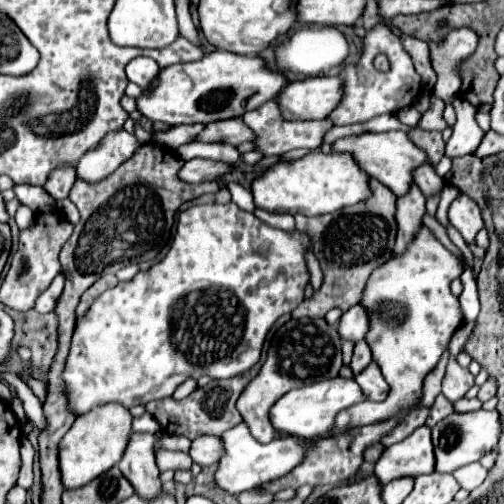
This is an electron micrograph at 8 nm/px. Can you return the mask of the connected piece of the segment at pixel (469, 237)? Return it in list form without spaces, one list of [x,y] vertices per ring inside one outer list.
[[[458,194],[458,198],[452,202],[452,206],[448,210],[448,218],[450,218],[452,226],[460,230],[460,234],[464,236],[464,240],[468,244],[472,244],[478,230],[484,228],[476,202],[472,202],[466,194]]]

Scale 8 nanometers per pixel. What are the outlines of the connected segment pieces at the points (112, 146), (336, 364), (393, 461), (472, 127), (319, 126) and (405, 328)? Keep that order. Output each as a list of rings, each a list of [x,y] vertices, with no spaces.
[[[126,130],[108,132],[96,148],[88,150],[80,158],[76,172],[88,182],[98,182],[106,178],[106,174],[112,174],[124,160],[128,160],[134,150],[138,150],[138,146],[140,142]]]
[[[292,318],[278,330],[268,350],[268,358],[260,368],[260,374],[246,386],[246,390],[238,398],[238,410],[258,442],[274,440],[276,430],[270,426],[266,412],[282,394],[298,386],[338,376],[338,370],[342,368],[340,346],[342,340],[338,338],[336,328],[332,328],[324,318],[300,318],[300,320]]]
[[[420,426],[402,442],[386,448],[374,468],[382,486],[396,478],[416,478],[430,472],[434,472],[434,450],[428,426]]]
[[[460,96],[456,97],[452,106],[456,110],[456,124],[454,124],[454,132],[452,132],[450,140],[446,142],[446,152],[444,154],[448,158],[474,154],[474,150],[478,148],[478,144],[484,136],[484,132],[476,124],[477,108]]]
[[[264,102],[262,106],[258,106],[256,110],[250,110],[244,114],[244,122],[256,132],[256,144],[258,150],[264,156],[272,156],[272,154],[286,154],[294,148],[320,148],[322,146],[322,136],[328,128],[332,128],[332,124],[328,120],[310,120],[310,122],[286,122],[280,116],[278,104],[276,102]]]
[[[420,226],[414,234],[414,240],[406,248],[406,254],[392,254],[388,262],[370,274],[360,300],[370,320],[364,340],[372,350],[374,362],[380,366],[386,382],[390,384],[390,394],[384,402],[360,402],[342,410],[336,414],[330,432],[310,438],[308,442],[316,444],[322,438],[344,434],[360,426],[386,422],[398,416],[402,410],[412,410],[420,404],[424,378],[436,368],[440,356],[448,348],[452,334],[464,322],[460,302],[450,292],[450,282],[462,272],[462,260],[450,252],[430,232],[430,228]]]

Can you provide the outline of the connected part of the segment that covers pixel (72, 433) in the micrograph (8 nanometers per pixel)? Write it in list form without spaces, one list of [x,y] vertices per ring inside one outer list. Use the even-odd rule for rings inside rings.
[[[108,402],[104,406],[96,406],[90,412],[76,418],[68,434],[60,444],[60,472],[64,488],[78,488],[94,480],[96,476],[110,470],[122,458],[130,434],[132,434],[132,414],[128,408],[116,402]]]

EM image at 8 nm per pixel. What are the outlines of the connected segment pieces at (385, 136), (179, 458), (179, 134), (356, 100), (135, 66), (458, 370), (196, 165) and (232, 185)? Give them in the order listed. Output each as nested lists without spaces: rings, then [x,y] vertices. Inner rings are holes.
[[[364,132],[364,134],[344,136],[344,138],[338,138],[336,142],[332,142],[332,152],[350,154],[368,176],[372,176],[378,182],[382,182],[384,186],[388,186],[396,196],[406,194],[406,190],[410,188],[414,166],[428,162],[424,150],[414,146],[410,142],[410,138],[406,136],[406,132]]]
[[[160,450],[156,454],[156,464],[158,464],[159,470],[163,472],[166,470],[176,471],[178,469],[190,470],[193,462],[188,453]]]
[[[190,124],[190,126],[172,126],[168,132],[154,134],[152,140],[161,146],[176,149],[184,144],[192,142],[200,132],[204,130],[204,124]]]
[[[376,24],[362,38],[362,56],[358,58],[358,62],[356,64],[346,64],[342,68],[342,100],[330,112],[328,120],[334,126],[368,122],[374,116],[394,114],[394,112],[402,110],[404,106],[410,106],[420,92],[422,92],[420,76],[416,74],[408,52],[402,48],[400,38],[394,36],[386,24]],[[376,54],[386,54],[388,56],[388,60],[390,60],[390,70],[388,72],[378,72],[372,66],[372,60],[374,60]]]
[[[138,56],[128,62],[126,76],[130,82],[138,84],[140,88],[146,88],[154,80],[154,76],[158,76],[158,70],[160,70],[160,66],[156,64],[156,60],[146,58],[146,56]]]
[[[450,356],[448,366],[446,366],[446,376],[442,380],[442,394],[450,400],[456,402],[460,400],[470,388],[474,386],[474,376],[462,368],[454,356]]]
[[[194,158],[188,160],[180,172],[180,178],[184,182],[196,184],[196,182],[204,182],[204,180],[214,180],[220,178],[224,174],[232,172],[232,166],[224,164],[224,162],[212,162],[212,160],[204,160],[204,158]]]
[[[228,182],[228,190],[230,190],[230,194],[232,194],[232,200],[234,200],[240,208],[254,212],[254,200],[252,200],[252,194],[250,194],[246,188],[242,188],[242,186],[236,184],[236,182]]]

